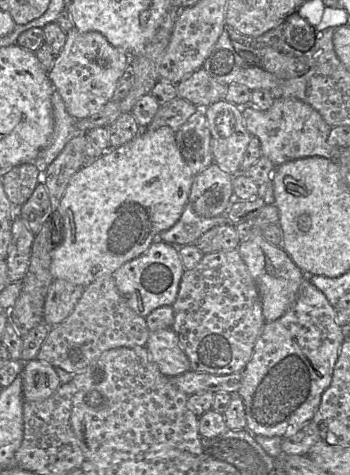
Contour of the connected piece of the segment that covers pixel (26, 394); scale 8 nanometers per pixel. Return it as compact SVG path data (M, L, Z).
M37 358L25 362L22 377L23 398L27 401L43 401L53 395L61 385L54 367Z

